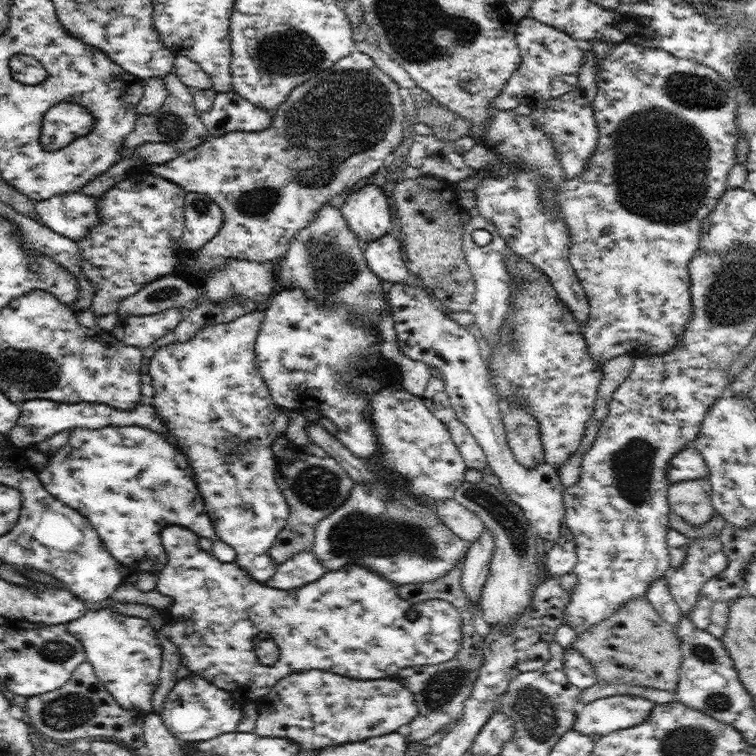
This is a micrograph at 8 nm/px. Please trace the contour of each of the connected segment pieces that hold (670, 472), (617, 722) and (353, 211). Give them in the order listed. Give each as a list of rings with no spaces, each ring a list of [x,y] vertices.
[[[695,445],[684,447],[671,458],[667,467],[667,477],[671,483],[694,479],[708,482],[708,468]]]
[[[628,693],[599,698],[579,706],[573,728],[593,737],[630,728],[644,722],[654,706],[655,702]]]
[[[370,184],[359,188],[344,201],[342,216],[363,245],[382,238],[392,228],[388,195],[389,189]]]

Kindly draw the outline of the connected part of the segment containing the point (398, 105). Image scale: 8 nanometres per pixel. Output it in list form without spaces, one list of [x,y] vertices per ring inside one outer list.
[[[357,49],[353,50],[349,56],[342,58],[337,64],[331,66],[329,70],[323,70],[316,76],[310,78],[300,86],[296,86],[292,92],[288,95],[288,98],[280,104],[280,106],[272,113],[272,122],[264,130],[258,132],[252,131],[230,131],[219,137],[208,138],[208,141],[196,145],[194,149],[188,149],[184,152],[180,152],[179,155],[172,159],[168,163],[148,163],[142,165],[142,169],[152,172],[155,176],[161,176],[168,181],[177,184],[180,188],[188,192],[200,192],[206,194],[212,199],[223,212],[223,222],[218,234],[212,240],[209,240],[200,250],[196,251],[196,270],[194,271],[214,271],[216,267],[224,265],[226,261],[230,261],[230,258],[244,259],[250,262],[266,262],[270,261],[277,265],[277,270],[274,272],[276,276],[279,274],[278,263],[281,258],[286,254],[290,242],[294,240],[298,230],[302,230],[312,224],[312,220],[316,218],[316,214],[320,212],[320,208],[324,204],[328,204],[330,199],[335,196],[342,195],[345,191],[349,190],[351,186],[354,186],[356,182],[364,180],[364,178],[370,178],[373,174],[376,174],[383,165],[386,165],[390,160],[392,152],[396,150],[396,147],[402,142],[404,137],[406,126],[404,124],[405,118],[405,106],[403,105],[402,98],[399,94],[399,84],[392,80],[392,77],[388,76],[385,72],[382,72],[376,64],[372,61],[372,58],[368,54],[363,54]]]

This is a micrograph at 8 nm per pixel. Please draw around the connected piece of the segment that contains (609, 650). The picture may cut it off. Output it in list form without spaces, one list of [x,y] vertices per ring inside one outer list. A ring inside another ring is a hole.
[[[646,596],[626,602],[620,610],[604,618],[587,630],[582,630],[571,644],[582,656],[588,658],[594,666],[599,681],[610,684],[632,684],[658,690],[676,690],[679,682],[679,671],[682,664],[680,639],[676,636],[675,626],[666,622],[650,604]]]

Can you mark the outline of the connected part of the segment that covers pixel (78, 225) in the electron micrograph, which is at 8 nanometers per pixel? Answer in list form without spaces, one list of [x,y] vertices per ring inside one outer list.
[[[82,191],[70,192],[36,202],[34,210],[50,230],[76,241],[86,238],[92,226],[100,220],[98,203],[100,197],[94,198]]]

